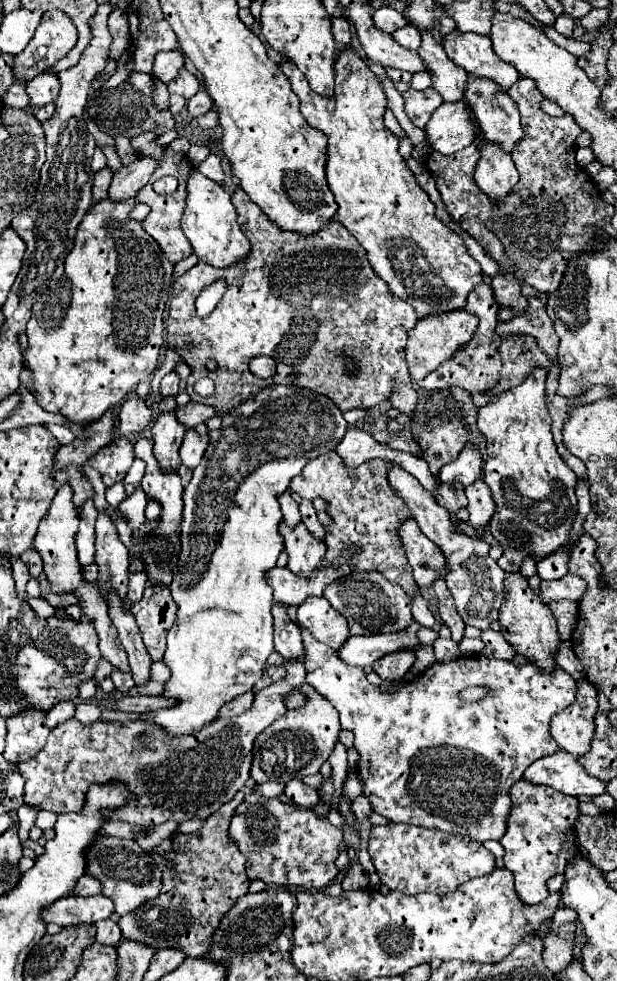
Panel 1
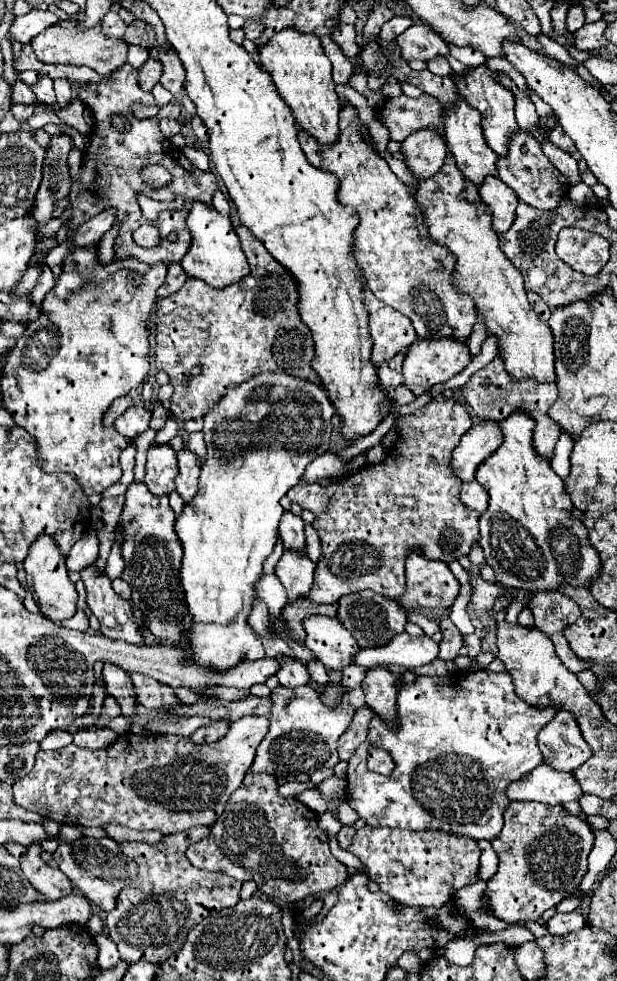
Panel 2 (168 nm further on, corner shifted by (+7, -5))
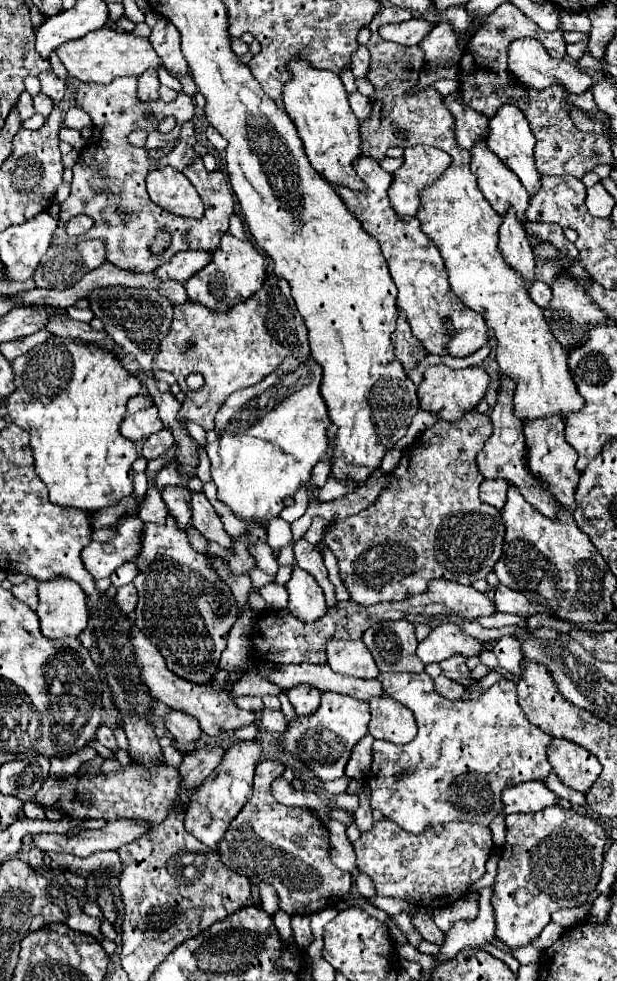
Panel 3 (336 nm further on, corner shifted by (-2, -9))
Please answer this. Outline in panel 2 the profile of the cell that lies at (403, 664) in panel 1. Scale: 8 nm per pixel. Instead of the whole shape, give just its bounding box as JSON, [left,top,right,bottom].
[362,669,396,729]

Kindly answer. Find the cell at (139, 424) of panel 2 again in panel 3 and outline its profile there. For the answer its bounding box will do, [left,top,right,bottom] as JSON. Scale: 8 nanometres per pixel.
[121,407,163,441]

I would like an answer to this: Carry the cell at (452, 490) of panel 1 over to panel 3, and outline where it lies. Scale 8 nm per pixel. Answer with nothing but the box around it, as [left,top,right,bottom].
[323,411,505,605]

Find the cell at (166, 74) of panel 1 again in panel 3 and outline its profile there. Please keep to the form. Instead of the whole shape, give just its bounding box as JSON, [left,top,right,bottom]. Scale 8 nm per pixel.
[139,69,159,101]

